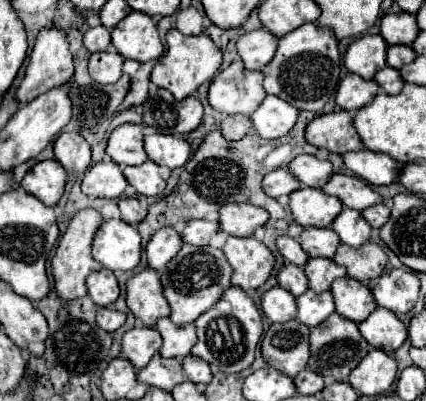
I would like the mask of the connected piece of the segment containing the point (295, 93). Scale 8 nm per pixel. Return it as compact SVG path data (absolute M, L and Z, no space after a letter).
M302 24L278 42L272 62L264 68L264 90L274 94L298 110L320 114L326 102L336 94L340 82L340 50L334 32L318 28L316 24Z

